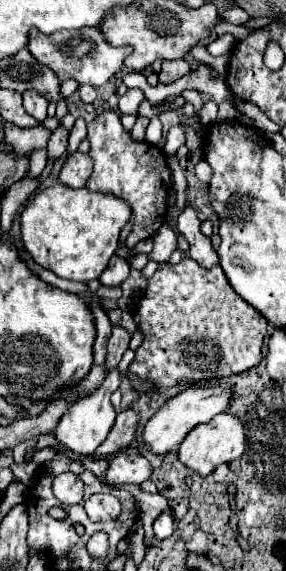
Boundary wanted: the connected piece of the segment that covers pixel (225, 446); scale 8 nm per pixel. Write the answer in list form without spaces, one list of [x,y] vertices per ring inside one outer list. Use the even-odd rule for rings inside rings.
[[[222,412],[214,416],[210,422],[200,424],[188,432],[188,436],[182,440],[178,448],[178,458],[186,468],[198,472],[200,476],[208,476],[218,464],[228,464],[240,458],[242,452],[244,452],[244,428],[236,416]]]

